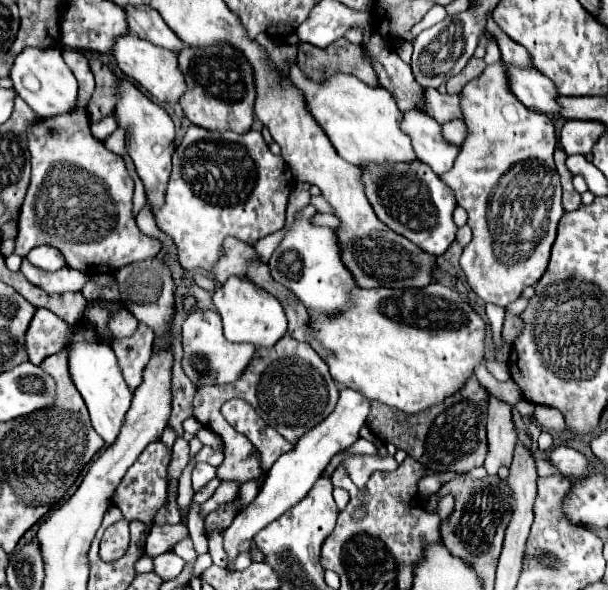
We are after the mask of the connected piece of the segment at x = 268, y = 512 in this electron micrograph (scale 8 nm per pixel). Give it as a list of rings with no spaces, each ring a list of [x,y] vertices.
[[[341,389],[335,411],[327,419],[323,419],[317,427],[313,427],[309,433],[305,433],[291,451],[281,455],[273,463],[273,467],[265,475],[259,495],[253,499],[253,503],[247,505],[247,509],[243,509],[235,517],[231,527],[227,527],[223,531],[223,549],[227,553],[227,571],[233,571],[233,559],[239,555],[239,545],[243,541],[253,539],[257,535],[257,531],[261,531],[265,525],[269,525],[271,521],[281,517],[295,503],[299,503],[309,493],[313,483],[321,477],[321,473],[329,465],[331,457],[337,455],[339,451],[345,451],[359,439],[359,429],[365,425],[367,415],[369,415],[369,401],[359,391]]]

